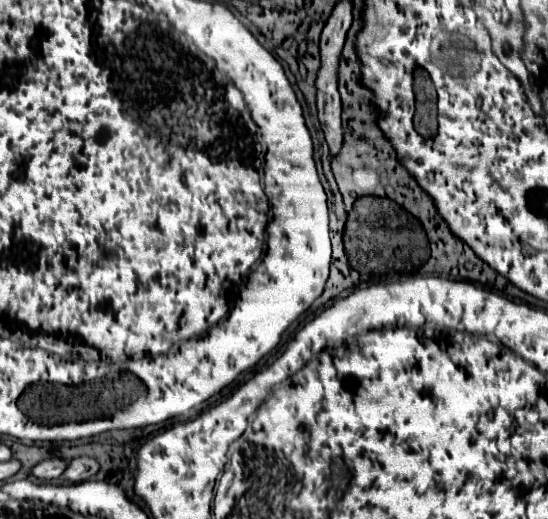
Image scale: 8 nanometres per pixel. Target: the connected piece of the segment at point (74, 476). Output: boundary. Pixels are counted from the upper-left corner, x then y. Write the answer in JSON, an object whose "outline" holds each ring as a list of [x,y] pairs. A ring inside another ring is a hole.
{"outline":[[[82,456],[82,458],[72,458],[72,460],[68,460],[68,468],[64,470],[64,474],[62,474],[62,478],[66,480],[66,482],[72,482],[72,484],[78,484],[78,482],[84,482],[84,480],[88,480],[90,476],[94,476],[96,472],[98,472],[98,462],[94,460],[94,458],[86,458],[86,456]]]}

